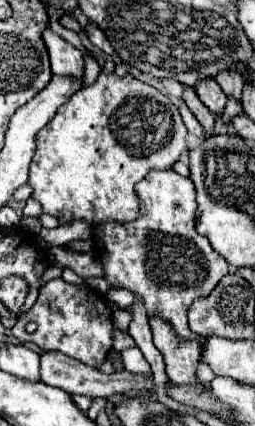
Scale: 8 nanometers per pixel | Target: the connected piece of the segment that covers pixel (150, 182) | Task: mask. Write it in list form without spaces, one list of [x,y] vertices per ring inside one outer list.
[[[151,170],[135,188],[141,200],[139,220],[131,224],[99,224],[93,232],[95,248],[103,252],[105,280],[111,288],[133,292],[135,298],[143,300],[149,318],[163,318],[181,340],[199,342],[203,352],[207,340],[189,330],[187,312],[195,300],[209,296],[219,280],[229,274],[229,264],[195,230],[197,192],[189,178],[173,170]]]

